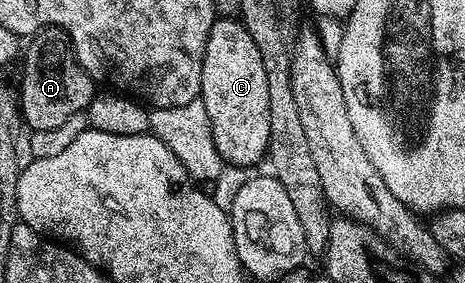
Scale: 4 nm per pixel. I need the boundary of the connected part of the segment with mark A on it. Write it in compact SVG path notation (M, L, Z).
M42 28L27 44L28 49L22 52L24 69L20 72L18 83L21 121L32 132L52 130L70 118L70 114L84 112L98 88L92 77L87 76L76 61L68 37L59 28Z

